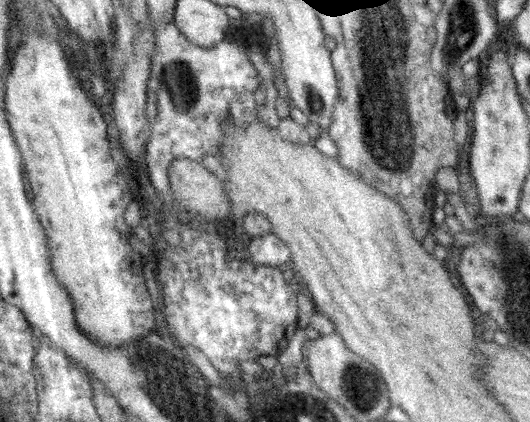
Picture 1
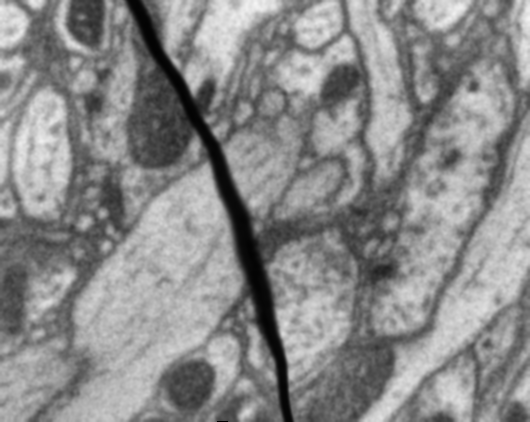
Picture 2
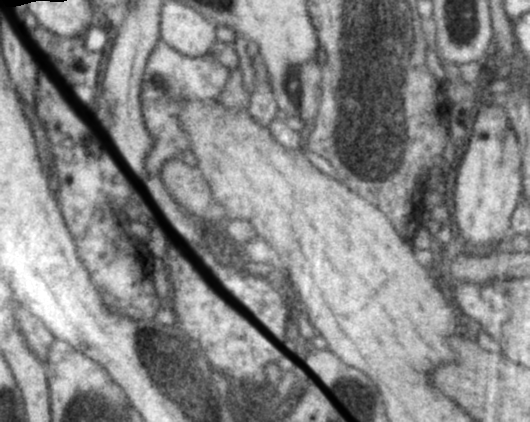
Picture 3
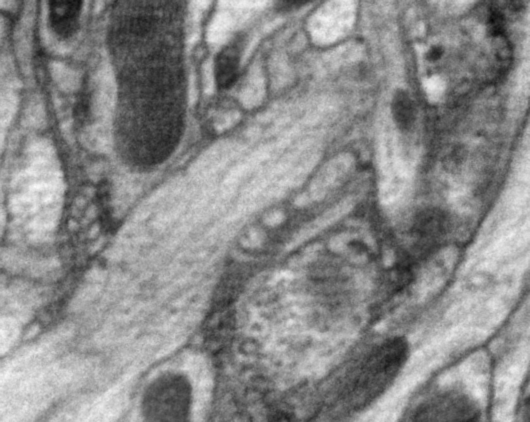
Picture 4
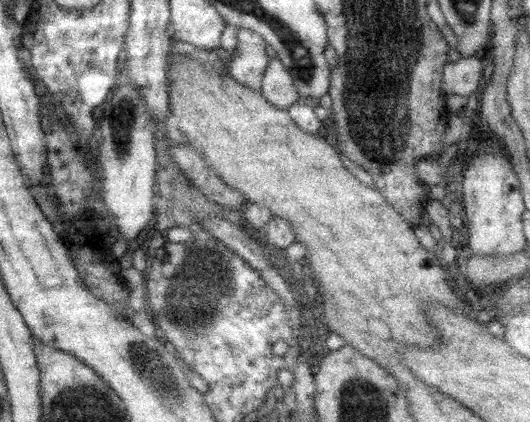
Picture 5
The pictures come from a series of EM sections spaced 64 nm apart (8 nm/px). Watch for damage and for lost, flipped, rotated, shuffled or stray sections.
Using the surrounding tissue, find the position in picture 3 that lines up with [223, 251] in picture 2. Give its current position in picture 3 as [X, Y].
[323, 267]

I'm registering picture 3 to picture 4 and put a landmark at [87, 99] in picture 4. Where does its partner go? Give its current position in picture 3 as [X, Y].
[436, 103]

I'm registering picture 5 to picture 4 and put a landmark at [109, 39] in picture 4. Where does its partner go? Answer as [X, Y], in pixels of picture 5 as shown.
[420, 39]

